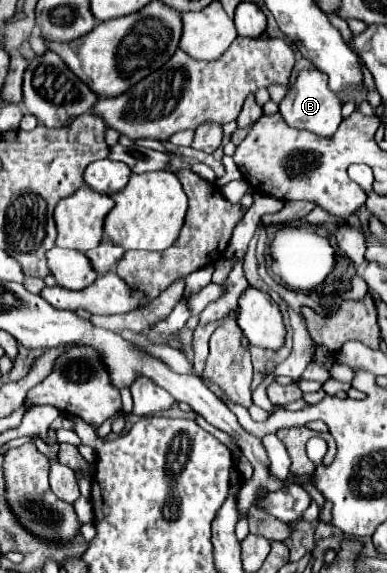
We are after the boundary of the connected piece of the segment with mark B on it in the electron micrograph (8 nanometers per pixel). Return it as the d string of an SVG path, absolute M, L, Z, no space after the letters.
M303 69L297 73L297 79L293 81L285 99L281 101L279 113L283 115L283 119L289 127L307 129L307 131L313 131L315 135L323 135L323 137L333 135L343 119L341 99L335 97L335 93L331 93L327 89L327 77L323 77L323 73L311 71L311 69Z

